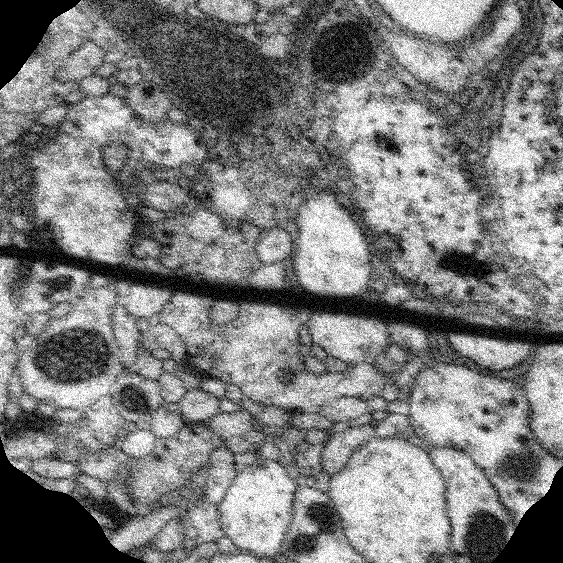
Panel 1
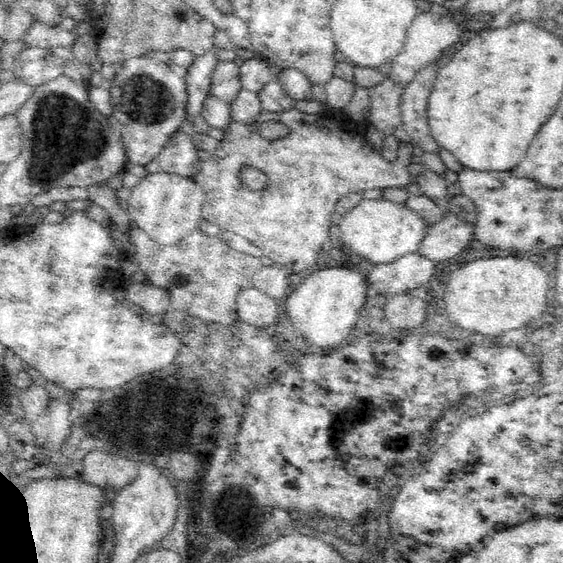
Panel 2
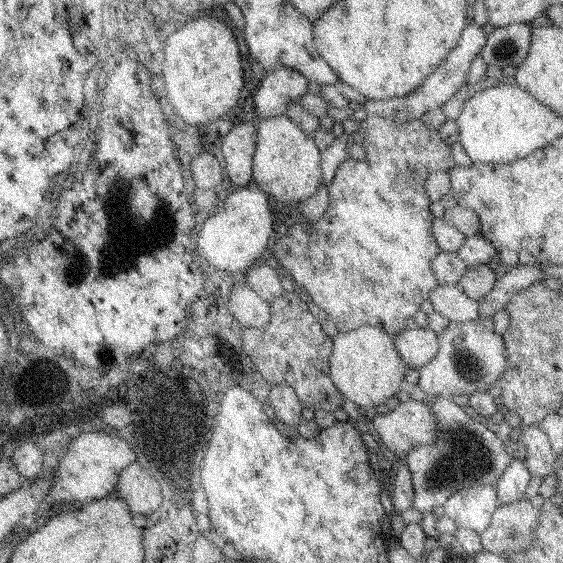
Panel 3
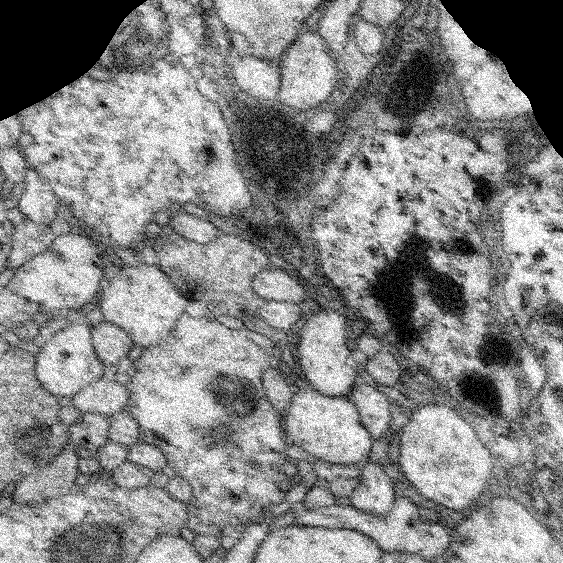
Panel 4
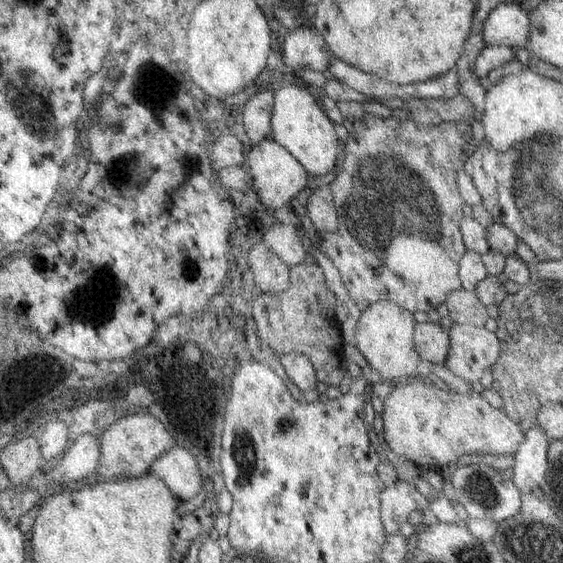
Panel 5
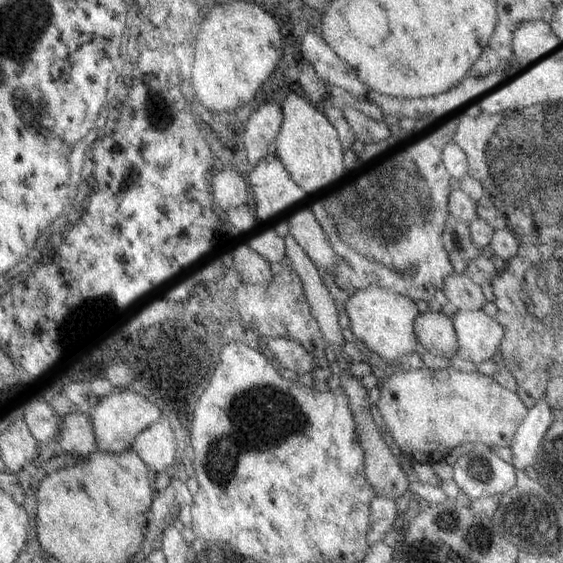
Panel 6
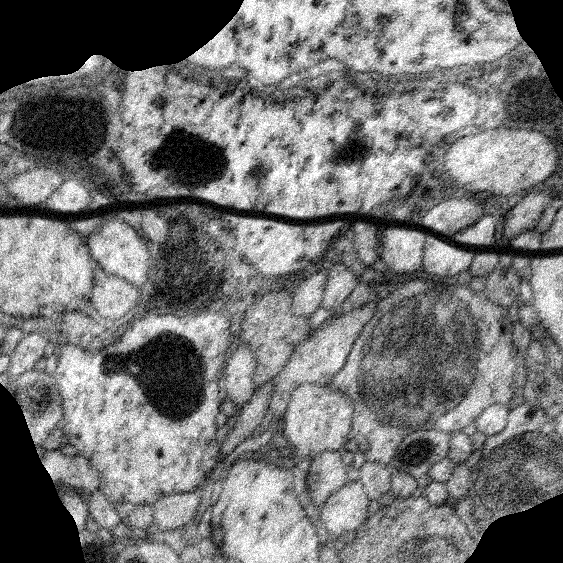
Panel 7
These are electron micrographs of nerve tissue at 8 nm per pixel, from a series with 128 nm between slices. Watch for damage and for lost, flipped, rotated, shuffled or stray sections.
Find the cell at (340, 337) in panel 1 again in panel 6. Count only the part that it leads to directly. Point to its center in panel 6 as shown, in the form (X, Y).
(308, 147)

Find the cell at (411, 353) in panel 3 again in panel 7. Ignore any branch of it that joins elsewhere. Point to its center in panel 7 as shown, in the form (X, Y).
(326, 475)

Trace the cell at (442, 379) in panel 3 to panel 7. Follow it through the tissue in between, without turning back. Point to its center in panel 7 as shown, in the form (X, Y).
(344, 510)

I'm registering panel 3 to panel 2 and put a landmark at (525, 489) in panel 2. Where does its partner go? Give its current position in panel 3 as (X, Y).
(6, 98)

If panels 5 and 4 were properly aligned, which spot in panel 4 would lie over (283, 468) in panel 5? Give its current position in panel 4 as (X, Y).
(164, 150)

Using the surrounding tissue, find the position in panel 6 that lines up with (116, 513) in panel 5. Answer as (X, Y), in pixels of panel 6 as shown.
(103, 501)

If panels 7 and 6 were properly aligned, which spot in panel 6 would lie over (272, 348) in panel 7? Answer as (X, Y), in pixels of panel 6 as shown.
(294, 311)

